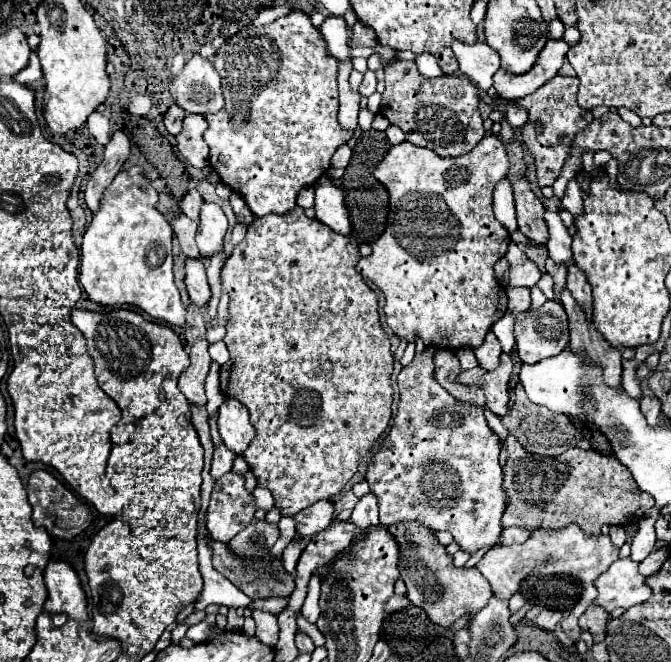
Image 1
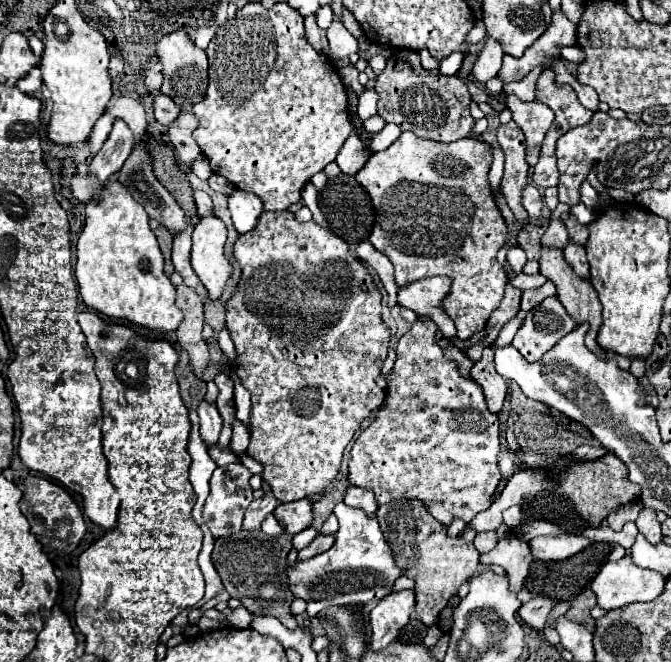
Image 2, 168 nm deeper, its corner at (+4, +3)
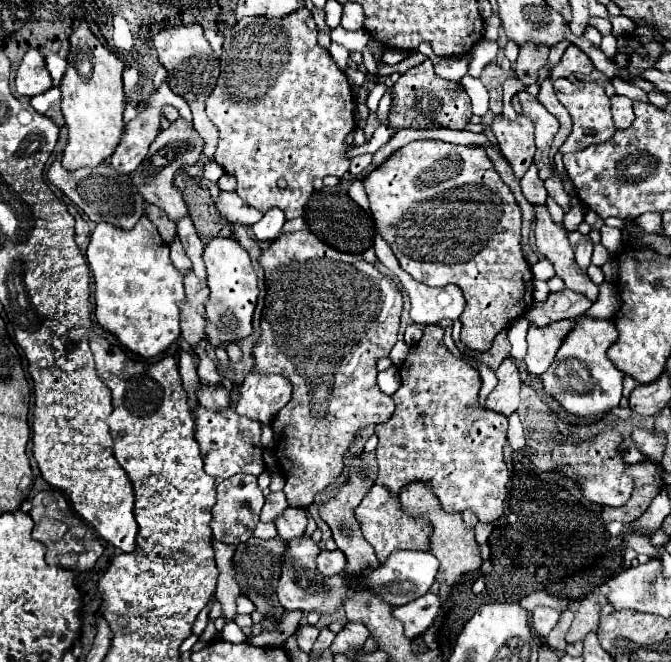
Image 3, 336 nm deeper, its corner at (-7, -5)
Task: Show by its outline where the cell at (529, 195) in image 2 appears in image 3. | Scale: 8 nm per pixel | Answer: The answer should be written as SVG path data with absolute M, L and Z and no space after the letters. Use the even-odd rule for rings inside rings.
M533 163L533 165L527 169L527 173L523 175L523 179L521 179L521 189L523 189L523 195L525 195L525 199L527 199L529 203L533 203L533 205L543 205L545 199L547 199L547 189L545 189L543 181L539 179L537 171L539 171L539 169L537 169L537 165Z

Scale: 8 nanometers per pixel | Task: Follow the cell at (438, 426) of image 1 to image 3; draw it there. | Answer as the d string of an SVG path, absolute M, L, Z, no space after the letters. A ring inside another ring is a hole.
M439 325L425 327L423 339L409 349L399 375L401 387L391 395L395 413L389 417L389 421L375 427L379 435L377 483L399 495L399 491L411 481L429 481L445 511L473 509L481 523L493 523L505 511L505 495L511 478L511 472L503 461L507 417L479 407L481 377L469 361L457 359L447 351L443 343L443 327Z

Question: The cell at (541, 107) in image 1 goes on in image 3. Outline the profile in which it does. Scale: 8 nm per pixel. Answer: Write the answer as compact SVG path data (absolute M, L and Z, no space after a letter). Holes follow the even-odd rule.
M557 79L553 85L555 85L557 99L567 107L569 115L573 117L573 133L563 143L561 153L581 151L589 145L603 143L603 141L611 139L616 128L612 118L610 98L606 95L603 85L599 85L599 83L577 83L577 85L573 85L569 79Z

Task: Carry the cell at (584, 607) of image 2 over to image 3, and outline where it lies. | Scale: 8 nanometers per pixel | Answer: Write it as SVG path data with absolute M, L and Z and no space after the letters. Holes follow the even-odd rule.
M589 593L585 599L579 601L579 607L575 611L573 623L565 635L567 643L575 643L585 639L589 631L595 631L599 625L599 611L607 605L607 597L601 593Z

